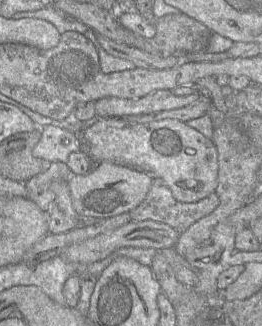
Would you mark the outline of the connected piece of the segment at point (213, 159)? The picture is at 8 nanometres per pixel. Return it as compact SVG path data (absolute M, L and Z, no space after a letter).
M72 116L71 120L69 120L66 123L60 123L60 124L66 125L68 128L71 128L73 132L75 133L75 135L77 135L77 133L79 132L82 132L88 144L88 156L91 158L93 166L97 163L106 161L106 162L111 162L111 163L121 165L124 167L128 167L133 170L147 173L153 179L160 178L167 184L174 198L183 203L198 202L206 198L210 194L215 193L215 190L218 184L218 153L217 153L216 146L214 145L212 140L206 138L203 134L201 134L199 131L195 130L194 128L190 127L185 122L182 122L176 119L163 119L160 121L153 121L149 123L130 124L124 118L118 118L118 117L108 117L108 118L95 117L94 119L89 121L74 122L73 116Z

